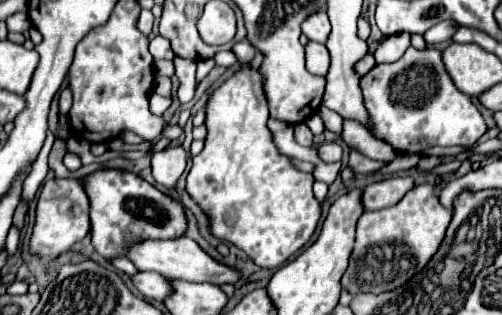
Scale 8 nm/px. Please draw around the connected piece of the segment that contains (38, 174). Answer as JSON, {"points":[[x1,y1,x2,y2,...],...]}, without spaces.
{"points":[[51,134,51,142,49,142,49,144,47,144,47,142,43,144,43,148,41,148,41,152,39,152,39,156,37,156,33,168,31,168,31,172,29,172,27,178,23,180,23,190,21,190,21,198,19,198,19,200,21,200,21,202,27,202,27,206,31,204,35,192,39,190,39,186,43,184,43,180,45,180,45,176,47,176,47,172,49,172,47,158,49,158,49,152,51,152,51,148,53,148,53,142,55,142,55,138,53,138,53,134]]}

